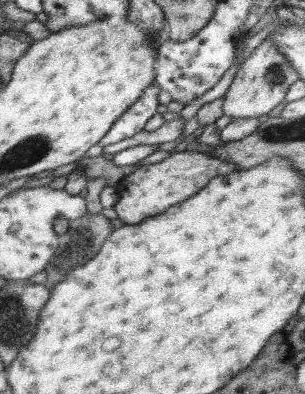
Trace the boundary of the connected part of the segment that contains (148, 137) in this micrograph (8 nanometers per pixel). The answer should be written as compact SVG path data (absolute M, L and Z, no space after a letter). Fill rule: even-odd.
M177 114L174 119L164 121L164 124L156 130L149 132L142 131L122 142L117 142L116 144L105 147L104 154L110 157L112 154L117 154L117 152L126 150L130 147L137 147L140 145L151 146L173 142L181 137L184 131L184 124L185 122L183 122L183 119Z

